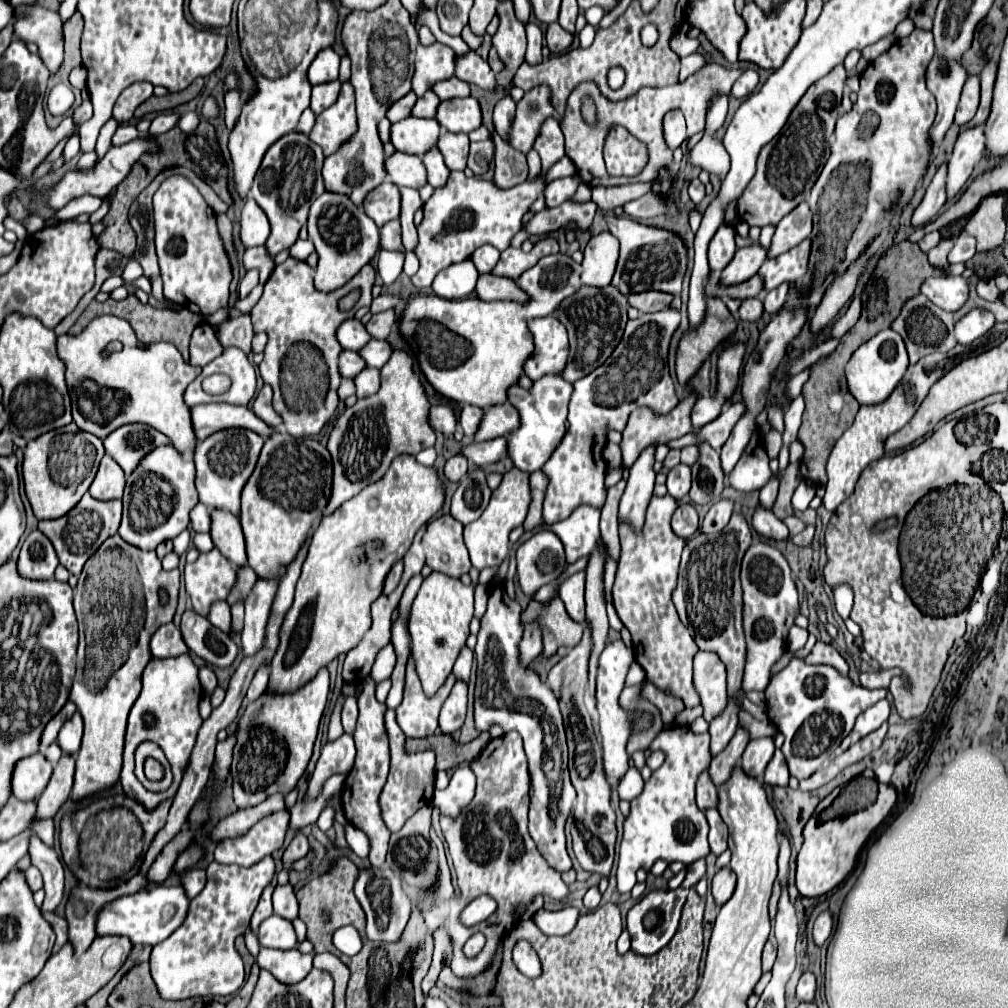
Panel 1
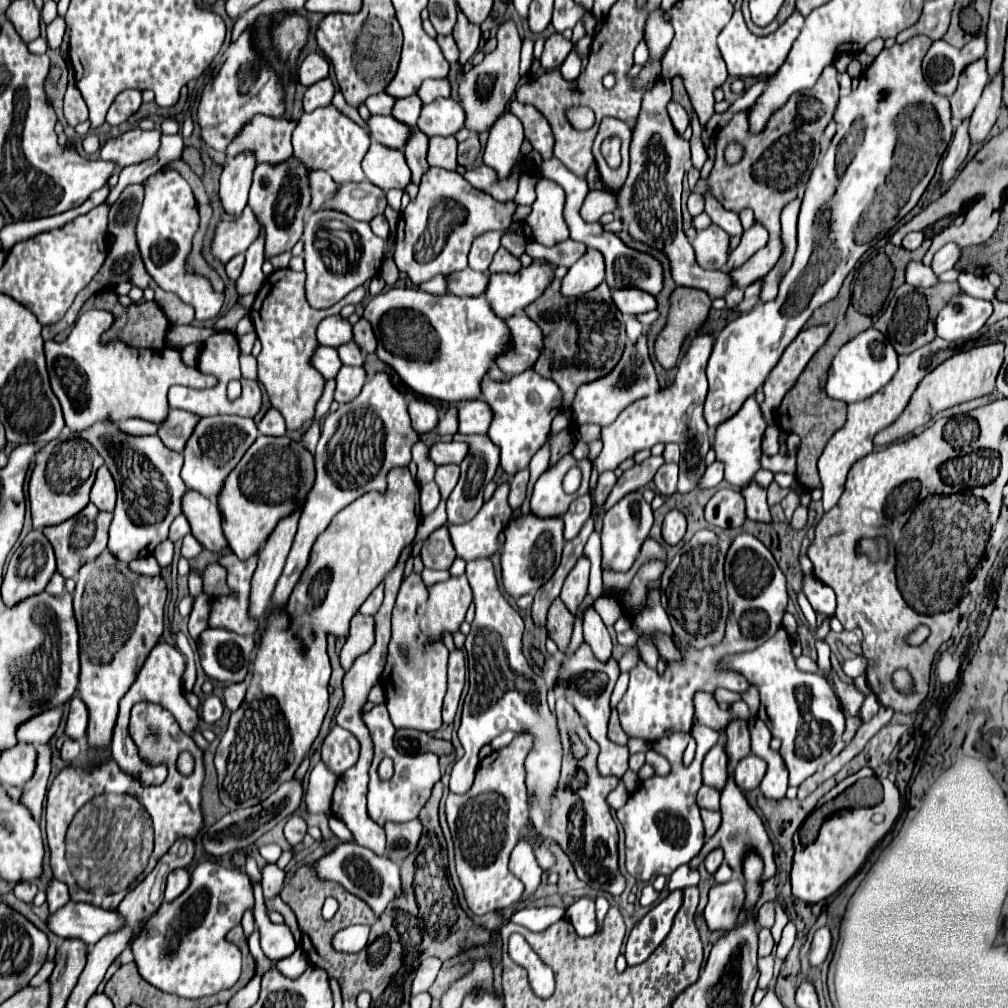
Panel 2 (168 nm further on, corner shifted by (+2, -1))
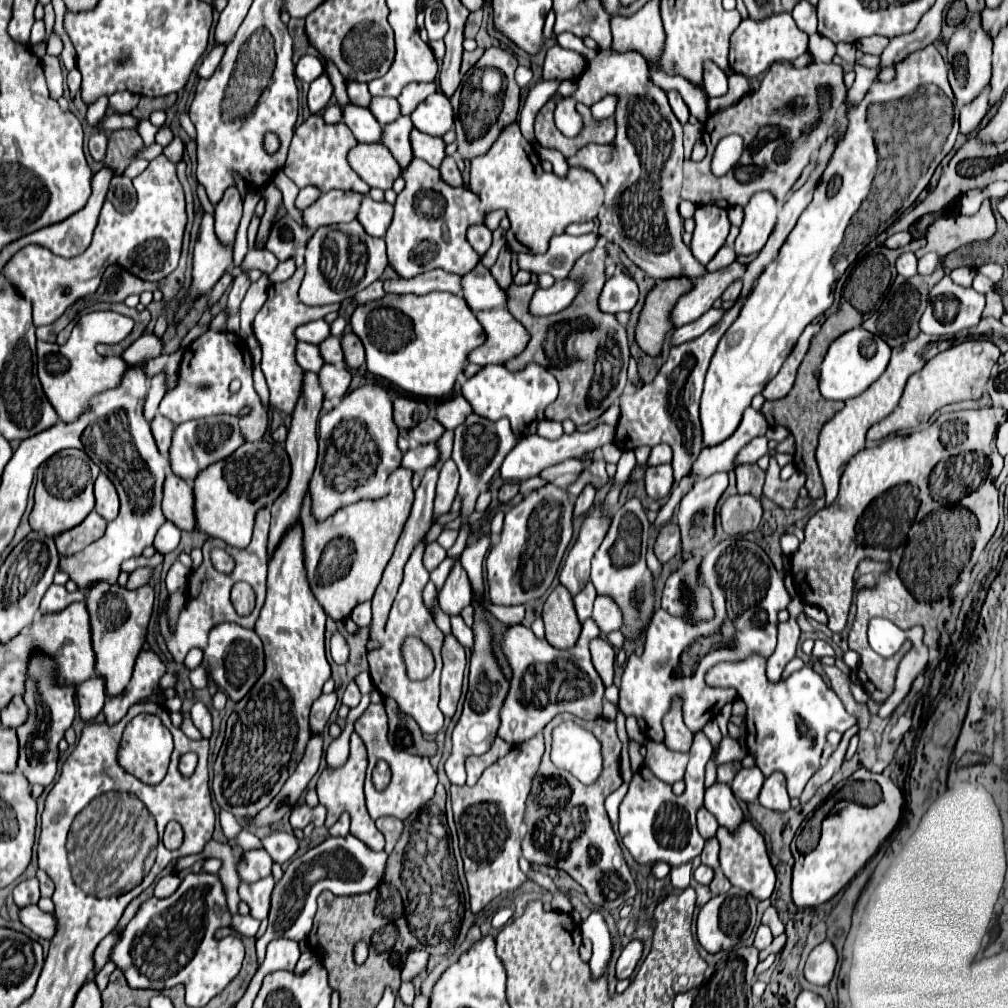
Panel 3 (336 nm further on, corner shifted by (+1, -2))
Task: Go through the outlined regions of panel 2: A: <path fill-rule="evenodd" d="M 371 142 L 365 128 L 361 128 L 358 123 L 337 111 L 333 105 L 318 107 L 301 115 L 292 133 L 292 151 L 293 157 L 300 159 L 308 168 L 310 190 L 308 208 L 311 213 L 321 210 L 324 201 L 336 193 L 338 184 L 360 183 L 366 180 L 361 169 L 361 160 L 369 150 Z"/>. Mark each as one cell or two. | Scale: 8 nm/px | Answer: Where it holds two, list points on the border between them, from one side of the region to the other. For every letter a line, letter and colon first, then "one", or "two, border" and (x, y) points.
A: two, border (308, 172), (310, 170), (322, 169), (337, 184)

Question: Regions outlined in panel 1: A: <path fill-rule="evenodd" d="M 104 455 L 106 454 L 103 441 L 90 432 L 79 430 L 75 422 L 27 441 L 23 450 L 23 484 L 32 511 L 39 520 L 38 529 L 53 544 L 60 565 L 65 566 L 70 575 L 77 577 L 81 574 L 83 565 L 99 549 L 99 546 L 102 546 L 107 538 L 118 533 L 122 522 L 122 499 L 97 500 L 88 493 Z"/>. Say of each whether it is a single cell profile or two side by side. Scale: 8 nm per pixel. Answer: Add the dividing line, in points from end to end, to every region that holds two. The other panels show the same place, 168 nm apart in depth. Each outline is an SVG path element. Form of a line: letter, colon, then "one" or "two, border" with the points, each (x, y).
A: two, border (87, 493), (63, 515), (39, 521)

